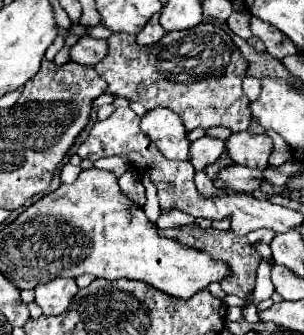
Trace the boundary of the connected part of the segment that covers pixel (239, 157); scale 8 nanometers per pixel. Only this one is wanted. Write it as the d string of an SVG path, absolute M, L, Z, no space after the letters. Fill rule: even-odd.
M251 131L231 133L229 139L225 141L225 151L235 163L257 169L265 169L269 165L267 159L271 155L271 147L273 147L271 137L255 135Z

